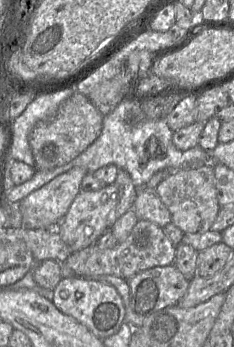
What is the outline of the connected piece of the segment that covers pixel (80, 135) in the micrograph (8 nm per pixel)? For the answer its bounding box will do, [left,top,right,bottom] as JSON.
[30,90,104,170]

